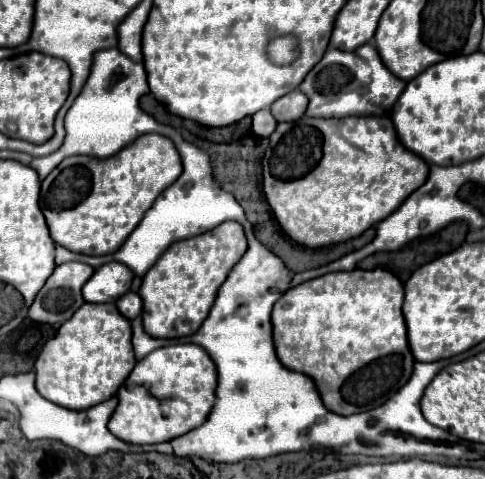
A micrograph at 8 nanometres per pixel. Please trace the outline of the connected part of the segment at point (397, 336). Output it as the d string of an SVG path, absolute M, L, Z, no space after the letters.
M384 268L330 272L286 290L272 310L280 362L310 376L328 410L350 416L372 410L400 390L414 370L402 314L404 284Z

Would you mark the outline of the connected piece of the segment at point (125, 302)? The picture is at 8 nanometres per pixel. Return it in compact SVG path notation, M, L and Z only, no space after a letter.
M136 292L124 294L116 304L118 304L118 310L120 310L128 320L136 318L136 316L142 312L142 298L140 298Z

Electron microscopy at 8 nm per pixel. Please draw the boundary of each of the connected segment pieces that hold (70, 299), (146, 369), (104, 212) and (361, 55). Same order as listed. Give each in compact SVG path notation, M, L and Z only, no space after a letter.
M66 262L56 266L44 288L38 292L28 316L40 324L62 324L82 304L82 286L94 274L94 268L82 262Z
M198 344L164 346L140 360L118 390L118 408L110 418L110 432L130 444L158 444L198 428L216 400L218 370Z
M144 134L118 154L98 160L92 156L70 156L42 182L40 206L56 244L102 256L116 252L142 220L156 196L182 174L182 158L170 138Z
M364 44L352 52L328 48L324 58L308 72L300 90L308 96L310 104L306 114L312 118L344 118L344 116L386 116L390 114L400 90L406 82L396 78L376 54L374 44Z

